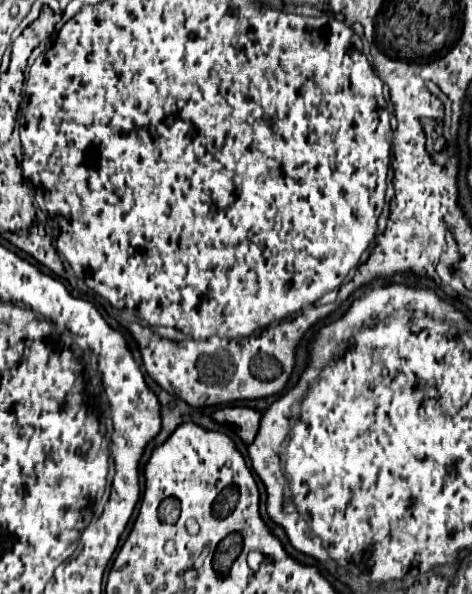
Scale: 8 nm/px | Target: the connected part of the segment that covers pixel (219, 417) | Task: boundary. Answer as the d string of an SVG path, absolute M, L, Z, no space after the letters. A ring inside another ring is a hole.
M226 406L218 408L212 418L218 424L232 424L238 430L238 436L242 438L244 444L252 444L256 434L258 434L258 424L260 424L260 412L252 408L242 408L242 406Z

